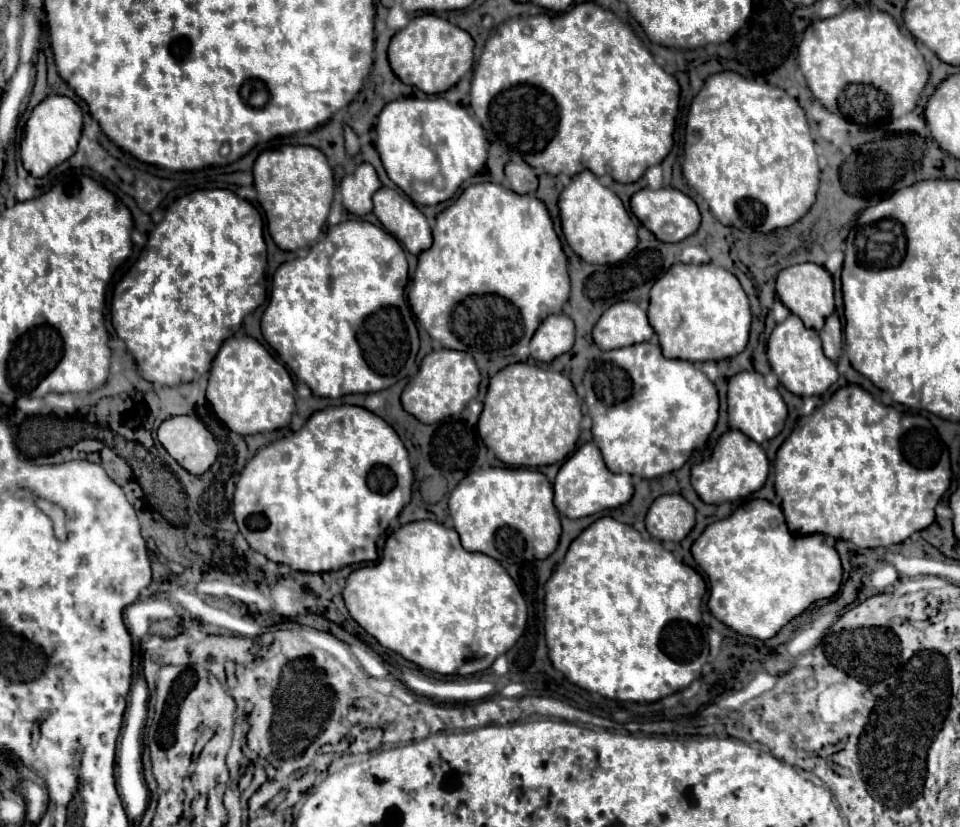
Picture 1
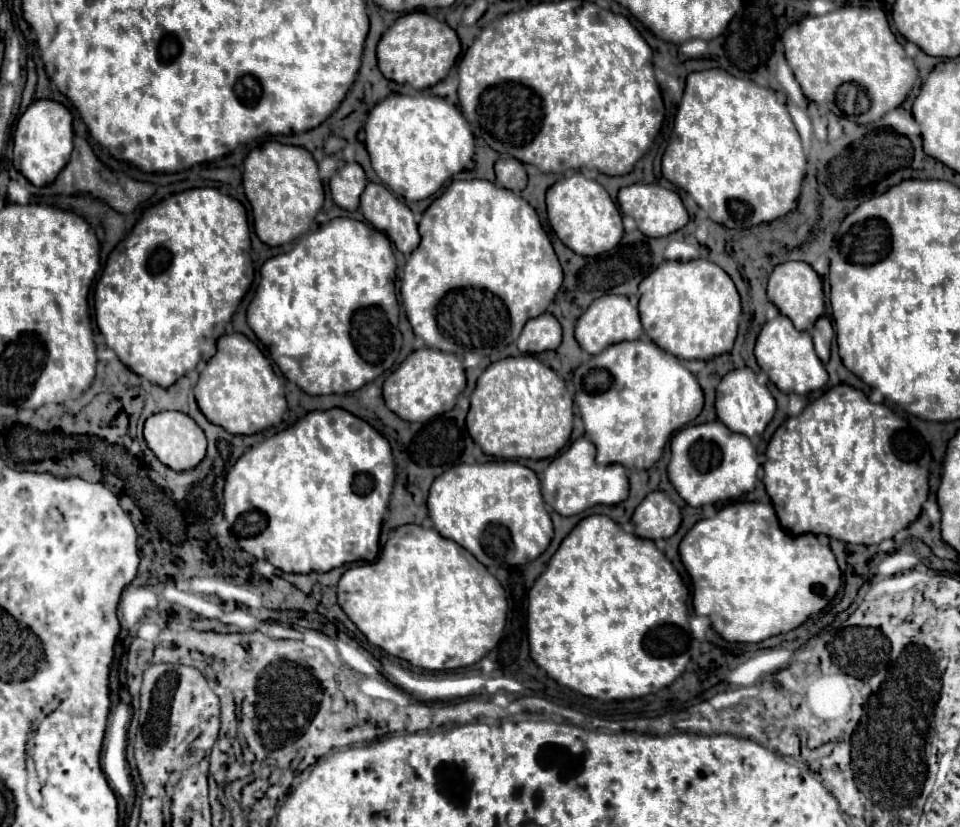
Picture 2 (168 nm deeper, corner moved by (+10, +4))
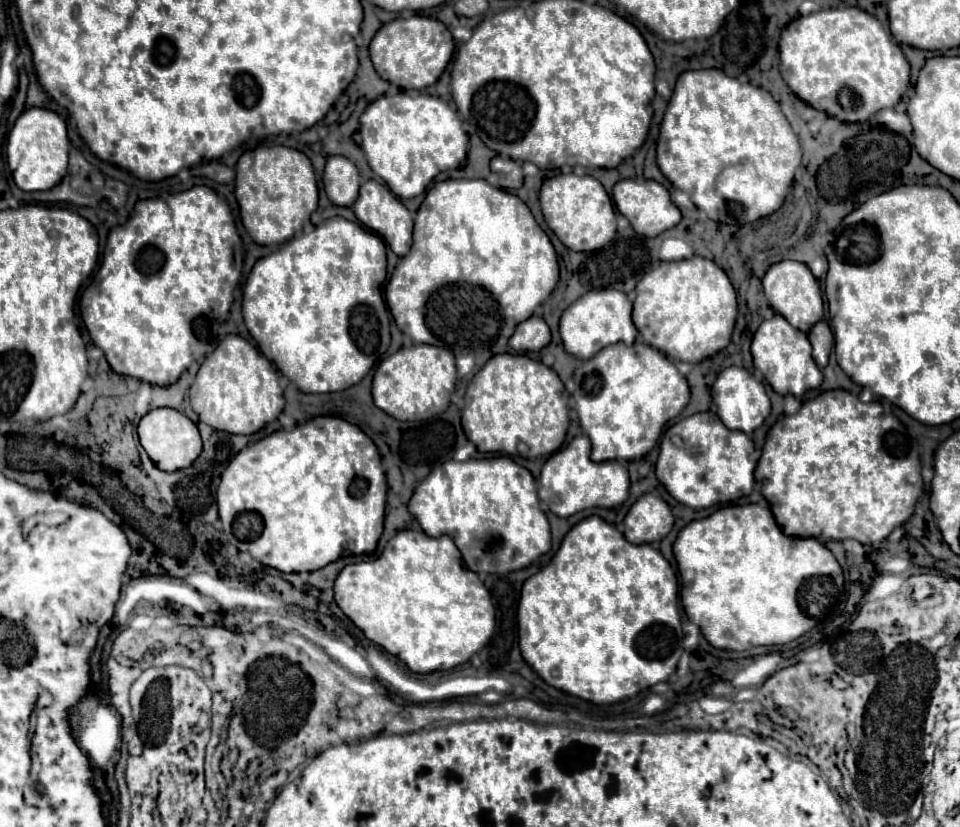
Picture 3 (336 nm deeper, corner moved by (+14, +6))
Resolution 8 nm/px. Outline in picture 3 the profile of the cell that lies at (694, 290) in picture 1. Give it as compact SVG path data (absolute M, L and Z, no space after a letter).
M694 255L684 261L660 263L654 271L646 273L636 285L632 321L640 331L640 335L644 337L644 341L666 353L672 361L700 363L702 359L714 357L730 343L734 321L736 321L736 291L728 281L726 273L710 259Z

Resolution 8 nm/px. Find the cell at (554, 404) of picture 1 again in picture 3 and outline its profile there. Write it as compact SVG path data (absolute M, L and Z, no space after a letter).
M494 355L472 379L464 395L466 407L462 411L462 427L466 437L476 445L482 453L504 453L516 455L516 445L524 443L528 447L530 459L544 457L556 453L564 445L564 437L568 429L568 393L560 377L540 361L534 361L526 355Z

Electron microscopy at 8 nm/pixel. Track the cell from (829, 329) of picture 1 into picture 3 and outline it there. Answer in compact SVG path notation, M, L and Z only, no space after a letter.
M818 321L810 333L808 339L812 343L812 357L816 361L816 365L820 369L824 369L828 365L828 357L830 357L830 349L834 347L834 333L830 331L826 321Z

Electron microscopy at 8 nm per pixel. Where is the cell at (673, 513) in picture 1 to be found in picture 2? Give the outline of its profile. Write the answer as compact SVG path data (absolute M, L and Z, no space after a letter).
M662 491L646 495L646 499L636 507L632 515L636 535L652 541L672 537L678 531L680 521L682 515L678 505Z

